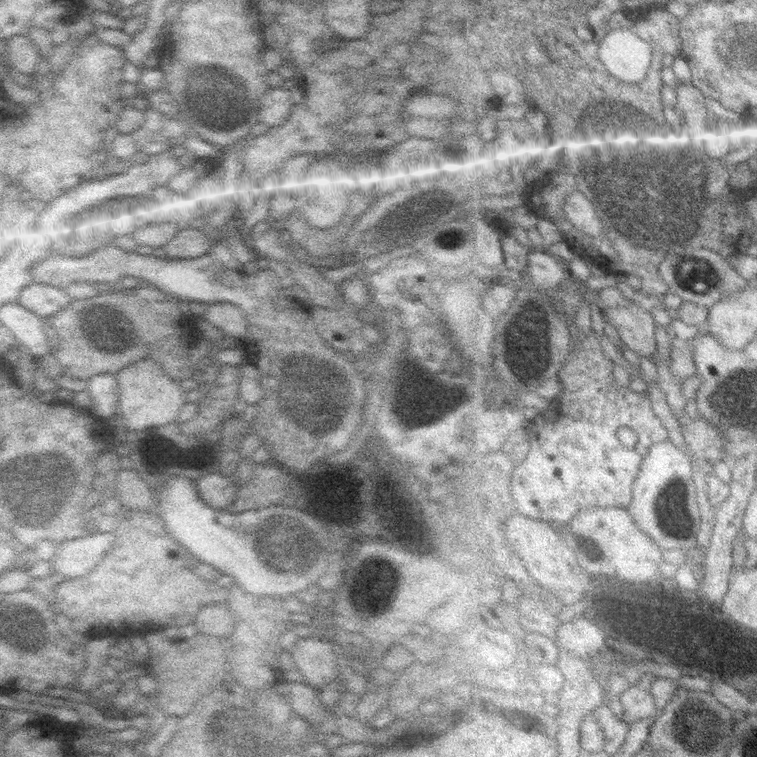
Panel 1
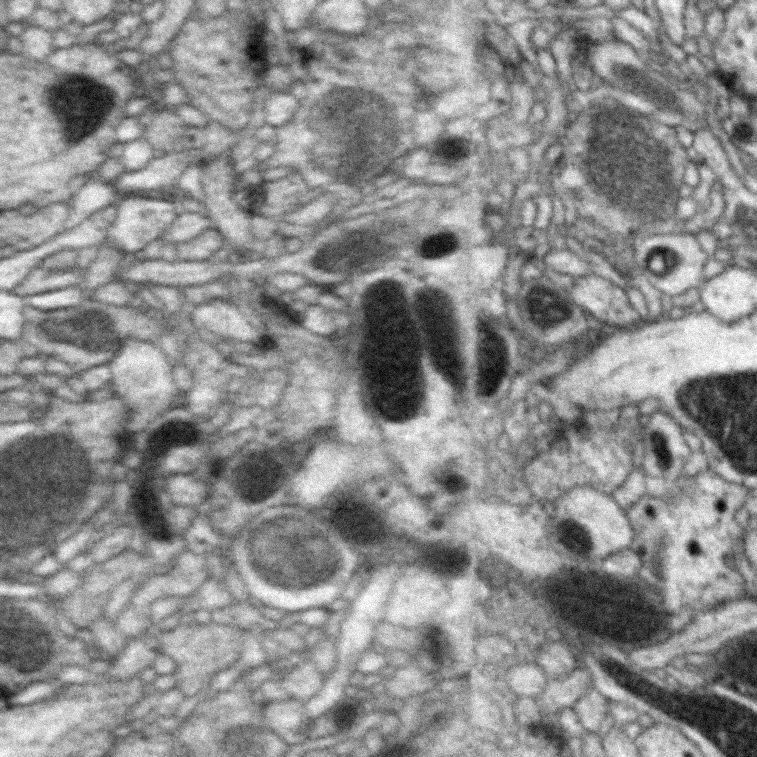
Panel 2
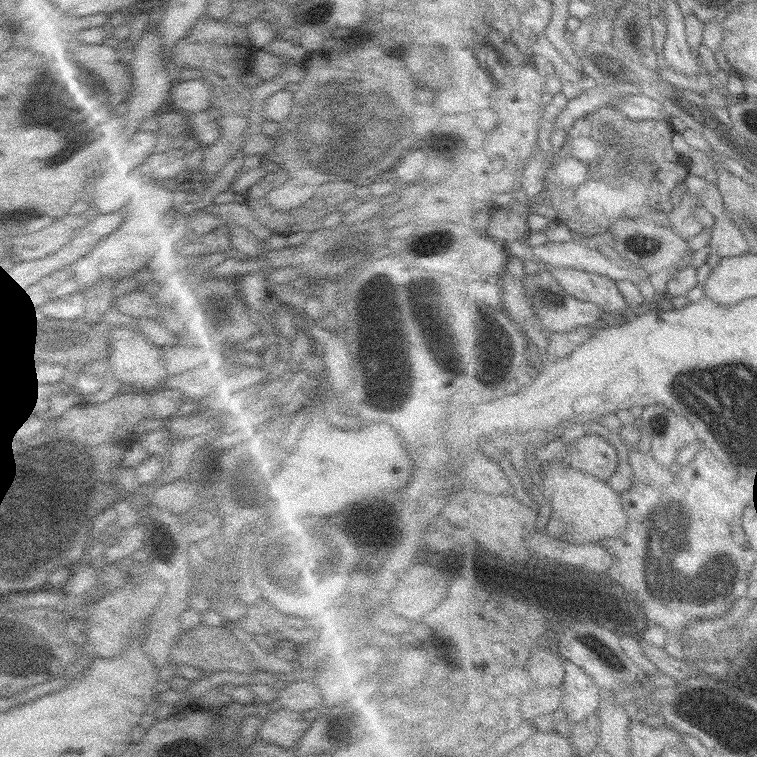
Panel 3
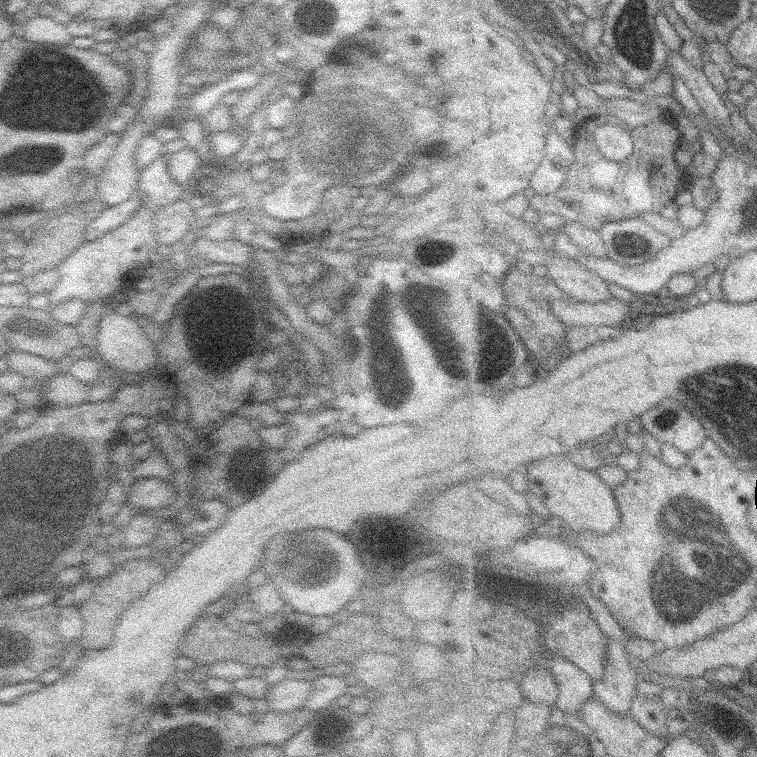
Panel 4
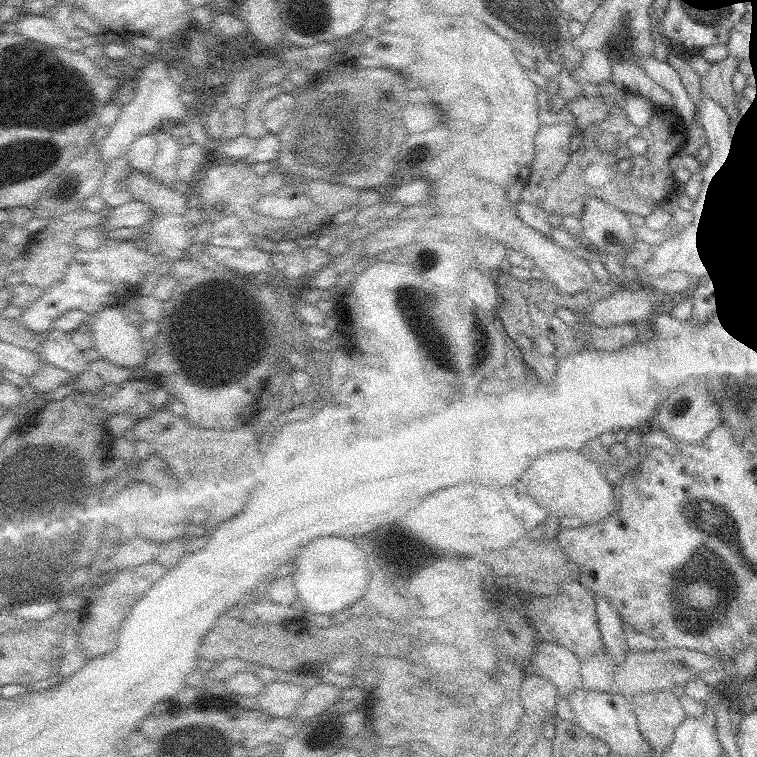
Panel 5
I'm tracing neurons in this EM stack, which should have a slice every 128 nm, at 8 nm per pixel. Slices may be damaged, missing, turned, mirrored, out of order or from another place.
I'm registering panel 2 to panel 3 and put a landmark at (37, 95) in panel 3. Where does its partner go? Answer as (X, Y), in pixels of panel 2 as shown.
(34, 90)

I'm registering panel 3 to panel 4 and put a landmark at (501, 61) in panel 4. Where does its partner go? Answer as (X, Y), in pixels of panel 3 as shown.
(498, 56)

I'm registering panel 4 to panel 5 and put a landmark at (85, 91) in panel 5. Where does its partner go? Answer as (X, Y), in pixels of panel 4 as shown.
(91, 90)

